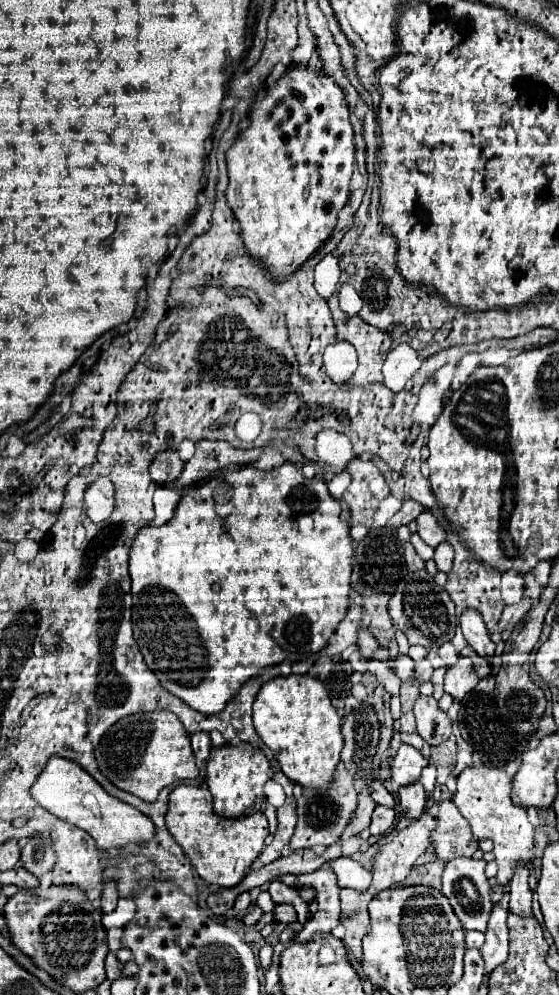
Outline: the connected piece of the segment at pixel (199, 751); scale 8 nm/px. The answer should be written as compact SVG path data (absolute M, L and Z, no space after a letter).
M193 733L191 735L191 745L193 745L193 753L197 757L197 761L205 761L211 753L211 739L209 739L209 733Z

